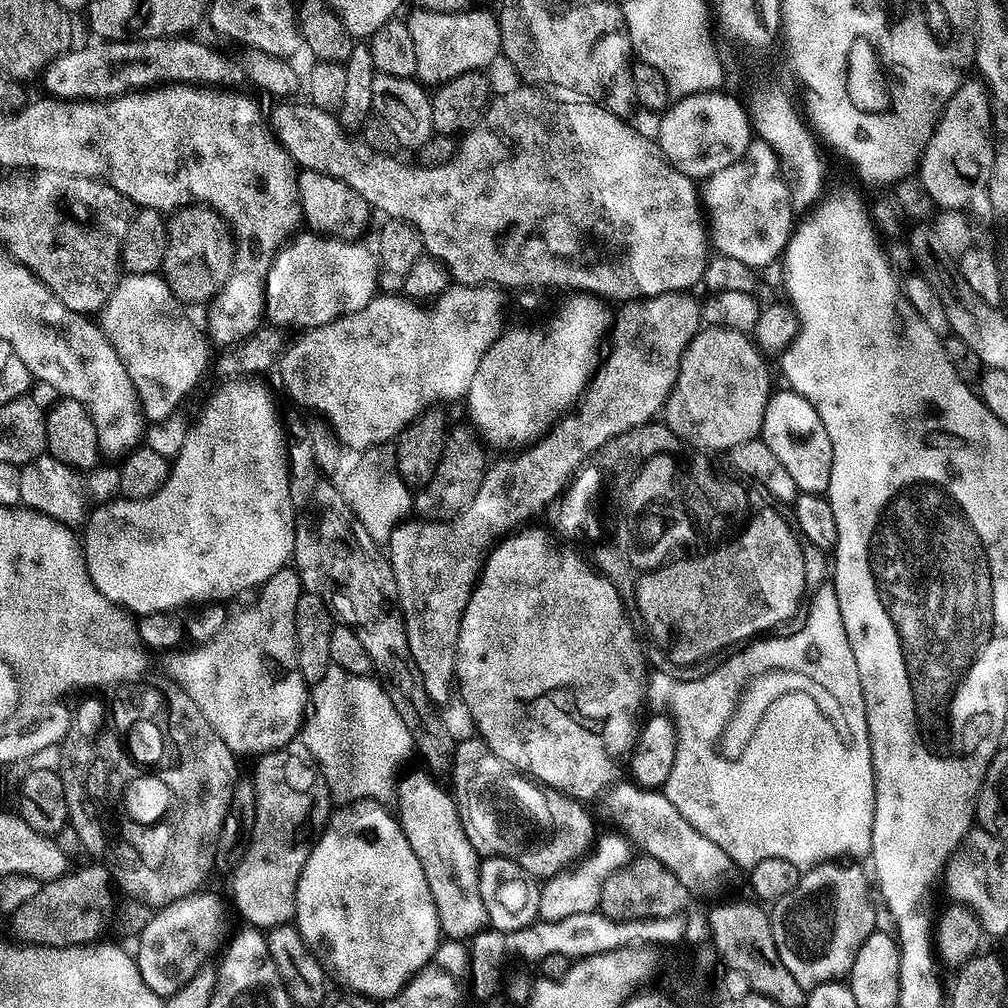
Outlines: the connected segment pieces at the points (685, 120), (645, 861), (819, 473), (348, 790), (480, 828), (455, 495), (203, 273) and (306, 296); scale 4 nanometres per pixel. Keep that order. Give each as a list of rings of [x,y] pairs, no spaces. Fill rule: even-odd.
[[[717,90],[681,97],[659,117],[660,153],[694,182],[703,182],[709,176],[718,174],[718,170],[734,166],[734,162],[743,159],[748,147],[752,145],[754,133],[747,107],[726,93]]]
[[[641,855],[629,862],[626,867],[612,872],[610,878],[606,878],[606,886],[602,886],[598,910],[612,920],[646,920],[656,916],[678,916],[685,911],[683,908],[688,904],[688,896],[690,896],[689,888],[669,868],[662,866],[662,862],[654,858]]]
[[[791,390],[773,391],[764,405],[764,421],[760,427],[760,436],[774,450],[774,458],[782,462],[790,478],[794,478],[800,492],[827,493],[832,465],[832,447],[830,434],[818,418],[818,410],[806,402],[797,392]]]
[[[335,666],[328,668],[320,681],[311,685],[310,711],[302,724],[302,739],[306,750],[314,754],[333,801],[340,806],[356,800],[391,801],[398,783],[396,767],[414,748],[410,730],[406,730],[406,722],[402,722],[402,714],[394,710],[394,702],[390,702],[384,685],[371,675],[350,674]]]
[[[479,738],[460,740],[456,746],[456,758],[452,761],[450,773],[450,791],[456,802],[462,826],[466,830],[466,838],[470,846],[481,857],[504,856],[512,860],[522,870],[526,870],[533,878],[557,876],[565,868],[572,867],[589,851],[594,842],[592,836],[592,820],[583,803],[571,798],[560,798],[556,804],[556,812],[548,801],[549,793],[537,781],[524,774],[517,774],[507,767]]]
[[[467,427],[456,428],[453,432],[451,429],[445,435],[442,458],[434,470],[434,478],[430,478],[430,482],[426,482],[415,493],[417,517],[441,522],[451,520],[460,512],[464,512],[470,502],[474,502],[474,494],[478,494],[478,486],[482,486],[482,478],[488,471],[490,456],[484,453],[485,445],[476,428]]]
[[[189,206],[173,211],[167,225],[168,245],[162,265],[163,278],[185,305],[207,305],[223,292],[235,269],[236,242],[232,230],[219,212],[207,206]]]
[[[311,230],[293,235],[272,259],[264,283],[264,310],[267,323],[280,330],[307,330],[334,322],[338,317],[350,314],[354,310],[362,310],[362,306],[369,304],[373,296],[377,295],[381,274],[380,256],[371,243],[364,243],[363,239],[334,240],[330,236],[321,236]]]

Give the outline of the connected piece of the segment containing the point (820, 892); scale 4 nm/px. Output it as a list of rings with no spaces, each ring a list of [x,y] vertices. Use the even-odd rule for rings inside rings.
[[[859,863],[813,864],[801,875],[798,886],[794,886],[790,894],[786,894],[771,905],[770,919],[778,958],[782,958],[782,966],[790,970],[794,982],[798,982],[798,986],[802,986],[805,990],[818,986],[822,982],[844,980],[848,971],[854,966],[854,957],[858,955],[862,942],[866,942],[866,938],[870,938],[870,934],[877,931],[876,908],[872,905],[874,892],[870,887],[870,876],[867,871],[864,873],[856,864]]]

